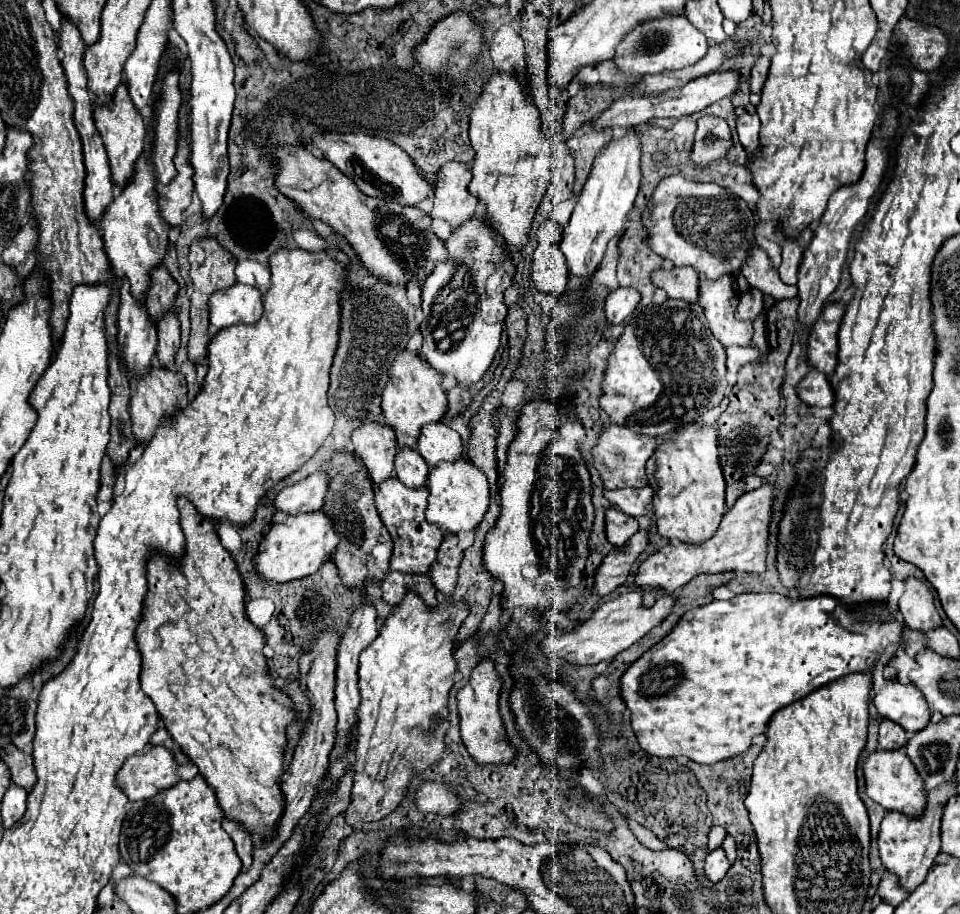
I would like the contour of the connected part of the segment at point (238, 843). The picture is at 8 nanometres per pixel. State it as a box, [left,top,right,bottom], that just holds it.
[224,818,252,866]

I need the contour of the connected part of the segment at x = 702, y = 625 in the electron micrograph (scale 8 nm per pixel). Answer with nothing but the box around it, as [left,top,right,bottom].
[620,594,930,764]

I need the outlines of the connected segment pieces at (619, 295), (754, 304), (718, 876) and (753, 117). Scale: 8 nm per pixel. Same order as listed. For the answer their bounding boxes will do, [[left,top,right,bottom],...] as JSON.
[[604,288,640,324],[736,290,764,322],[704,848,730,884],[736,112,760,152]]

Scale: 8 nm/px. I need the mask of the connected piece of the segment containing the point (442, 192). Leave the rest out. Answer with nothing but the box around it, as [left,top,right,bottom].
[430,162,478,228]

